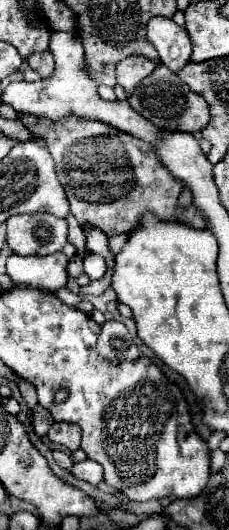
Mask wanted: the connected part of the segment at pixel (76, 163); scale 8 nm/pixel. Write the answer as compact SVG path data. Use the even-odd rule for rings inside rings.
M22 115L22 123L34 135L48 141L58 179L78 223L92 223L112 237L136 231L140 227L140 219L146 213L152 213L162 221L176 221L194 229L204 229L204 217L196 213L196 207L190 205L184 211L176 207L182 185L162 169L152 145L146 141L140 141L108 123L76 115L68 115L58 121Z

